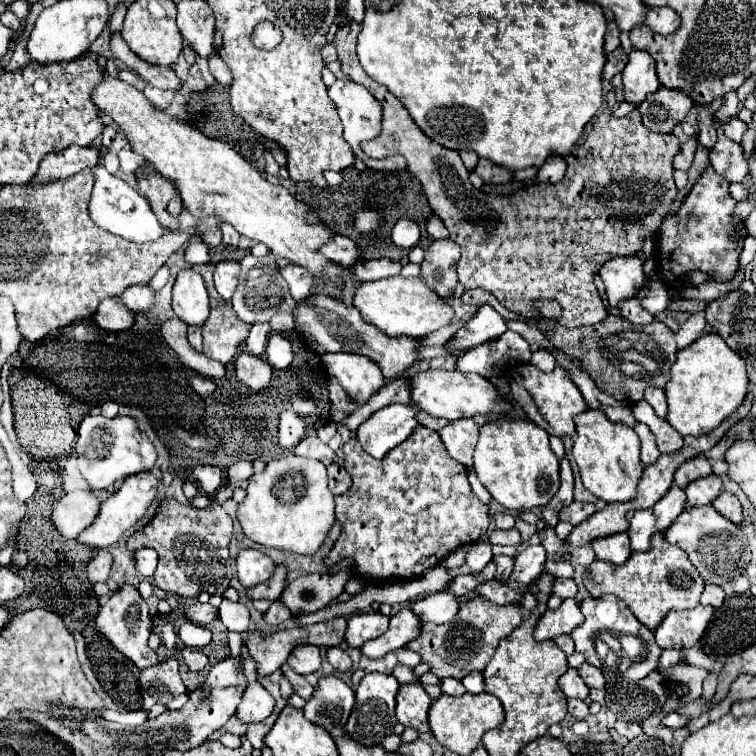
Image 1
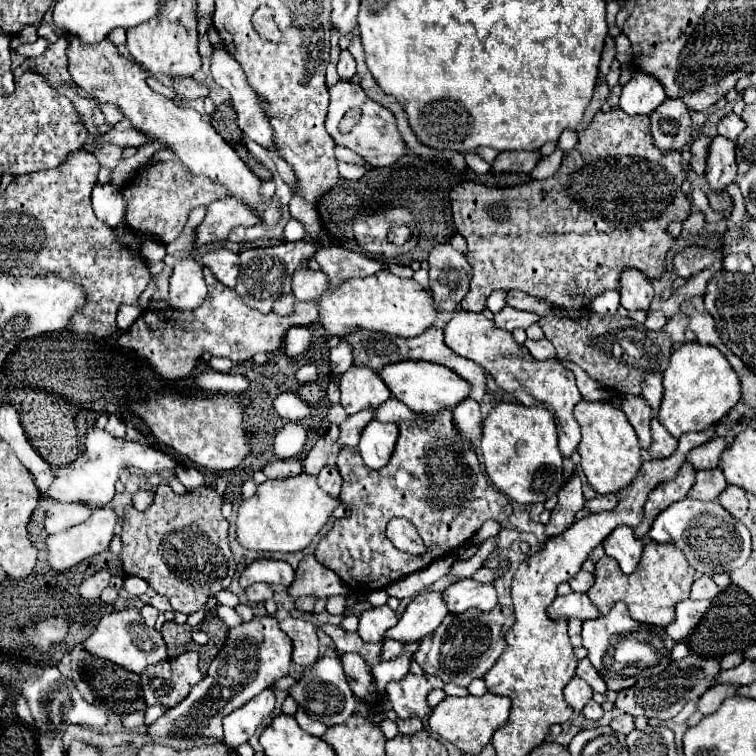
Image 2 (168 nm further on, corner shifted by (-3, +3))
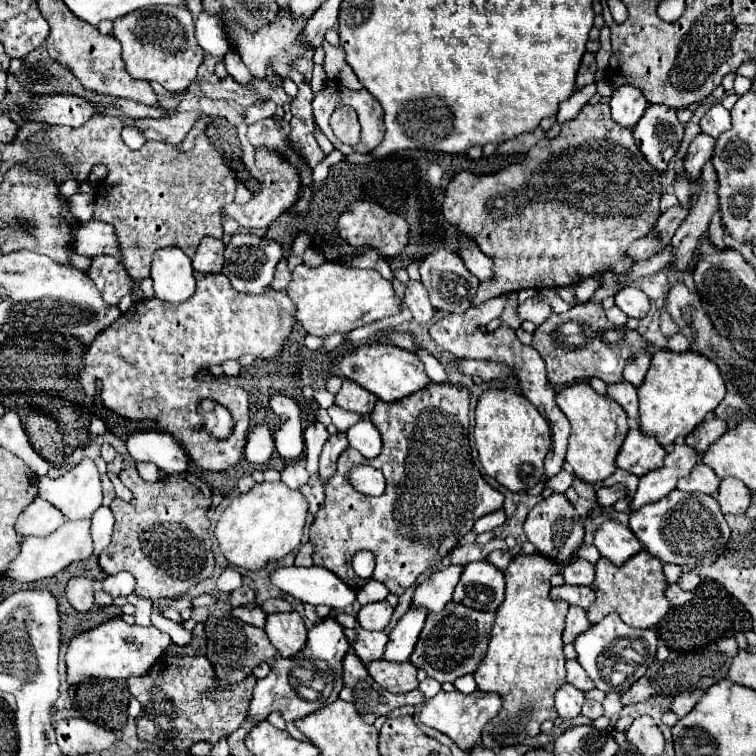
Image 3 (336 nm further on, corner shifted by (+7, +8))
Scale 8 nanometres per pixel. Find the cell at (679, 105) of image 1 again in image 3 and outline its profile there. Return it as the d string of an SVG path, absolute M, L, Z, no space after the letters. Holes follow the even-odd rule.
M650 104L634 128L634 140L642 154L660 172L666 170L670 158L680 148L684 126L676 118L676 110L666 104Z

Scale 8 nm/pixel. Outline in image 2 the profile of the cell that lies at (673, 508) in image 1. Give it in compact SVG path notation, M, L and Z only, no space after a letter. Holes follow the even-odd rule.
M686 461L686 463L680 467L678 475L676 475L672 481L664 481L662 485L658 485L658 487L650 493L650 497L648 497L648 501L646 501L646 507L644 507L644 519L642 519L642 523L634 529L634 535L636 535L638 539L644 539L644 537L646 537L646 533L650 531L650 525L652 525L654 517L656 517L660 511L664 511L668 505L672 505L672 503L676 503L676 501L680 501L680 499L684 499L684 497L688 495L688 491L690 491L692 485L694 485L694 477L696 477L696 471L694 471L694 467L692 467L692 463Z

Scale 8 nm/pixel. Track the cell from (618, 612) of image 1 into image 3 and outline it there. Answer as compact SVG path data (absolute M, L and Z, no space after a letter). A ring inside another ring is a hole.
M616 612L608 614L604 620L600 620L598 624L592 624L586 632L578 634L576 640L574 640L574 646L576 646L576 652L578 652L578 662L581 666L584 666L584 670L588 672L588 676L596 682L598 688L602 690L610 690L614 688L612 684L608 684L608 680L604 680L600 676L600 670L598 670L598 662L596 658L620 636L628 636L628 638L644 638L644 636L650 636L648 630L638 630L638 628L632 628L628 624L624 624L620 620L620 616L616 616Z

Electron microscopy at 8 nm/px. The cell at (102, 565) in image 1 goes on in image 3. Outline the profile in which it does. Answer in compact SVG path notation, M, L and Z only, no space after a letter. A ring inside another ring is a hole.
M78 576L78 578L72 578L66 586L66 596L68 596L68 602L78 610L78 612L88 612L94 604L94 588L92 588L94 580L90 578L84 578L84 576Z

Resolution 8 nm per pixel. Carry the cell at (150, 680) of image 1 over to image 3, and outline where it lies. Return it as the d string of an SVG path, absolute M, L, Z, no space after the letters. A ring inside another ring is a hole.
M164 656L144 676L128 680L130 694L136 696L140 700L140 704L142 704L142 714L140 714L140 718L136 718L138 736L142 740L146 740L146 742L158 744L166 752L190 750L190 746L194 742L198 742L198 740L208 740L208 742L216 744L222 738L222 734L224 736L232 734L246 720L254 686L256 686L256 678L254 678L254 674L250 674L240 684L236 684L232 688L226 688L226 690L220 690L214 684L214 670L212 670L212 666L210 666L210 662L206 658Z

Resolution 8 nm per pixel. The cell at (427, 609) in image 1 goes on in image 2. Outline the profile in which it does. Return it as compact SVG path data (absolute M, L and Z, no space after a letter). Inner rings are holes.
M460 579L446 589L446 603L450 613L462 613L470 607L492 611L498 605L498 593L492 583L478 583L476 579Z

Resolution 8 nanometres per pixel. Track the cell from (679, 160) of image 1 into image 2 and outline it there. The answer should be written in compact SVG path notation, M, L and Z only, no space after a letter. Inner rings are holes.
M698 135L692 145L690 145L690 153L692 153L692 169L698 175L704 175L706 169L706 155L708 155L708 145L710 145L710 137Z

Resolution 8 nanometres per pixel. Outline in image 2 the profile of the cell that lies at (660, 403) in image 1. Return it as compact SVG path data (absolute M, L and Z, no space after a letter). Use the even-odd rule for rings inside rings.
M646 373L640 381L642 387L642 397L650 403L654 413L658 411L658 405L662 401L662 375L658 373Z

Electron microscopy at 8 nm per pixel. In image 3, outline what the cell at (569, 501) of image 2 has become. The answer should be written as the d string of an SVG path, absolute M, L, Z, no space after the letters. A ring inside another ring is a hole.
M550 494L548 498L540 500L528 514L524 522L524 532L528 540L536 546L538 552L552 556L558 564L568 564L576 550L582 546L584 538L584 520L576 514L574 506L564 494Z

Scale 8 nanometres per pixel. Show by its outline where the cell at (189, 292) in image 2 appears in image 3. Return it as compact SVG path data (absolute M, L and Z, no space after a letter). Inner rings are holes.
M160 248L152 260L152 280L158 300L184 302L194 294L192 260L180 248Z

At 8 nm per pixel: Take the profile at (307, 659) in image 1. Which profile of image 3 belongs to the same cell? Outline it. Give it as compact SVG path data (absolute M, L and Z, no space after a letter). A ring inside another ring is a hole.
M298 612L268 614L264 630L282 658L296 656L306 644L306 626Z

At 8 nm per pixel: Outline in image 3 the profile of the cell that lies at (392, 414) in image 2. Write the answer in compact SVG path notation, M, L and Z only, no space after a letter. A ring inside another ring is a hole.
M336 404L328 408L328 414L330 414L330 418L332 418L332 424L334 424L338 430L348 430L348 428L354 426L356 422L364 420L364 416L356 416L356 412L342 410L342 408L338 408Z

